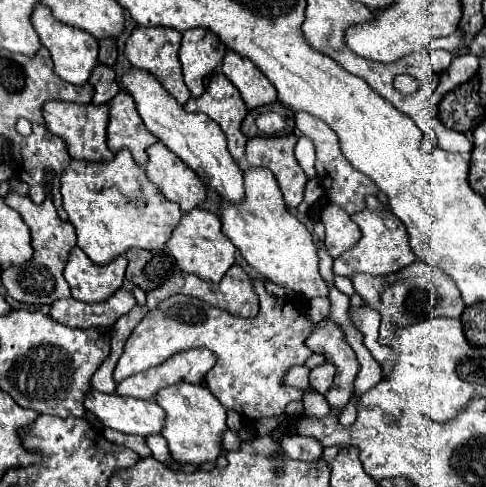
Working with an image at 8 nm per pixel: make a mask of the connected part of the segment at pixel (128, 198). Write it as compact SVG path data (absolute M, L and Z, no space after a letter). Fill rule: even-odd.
M120 149L112 161L102 163L70 159L60 183L64 209L78 235L78 247L96 265L106 265L134 247L162 251L182 217L178 203L166 199L164 193L146 179L146 171L136 165L128 149Z

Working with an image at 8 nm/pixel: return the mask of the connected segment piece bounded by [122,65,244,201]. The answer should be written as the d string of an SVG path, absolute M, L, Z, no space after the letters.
M130 65L128 69L122 71L122 85L124 89L134 97L138 113L150 133L154 133L170 151L174 151L196 175L212 187L218 195L230 199L230 201L240 201L244 197L244 181L242 181L242 171L234 163L232 155L228 153L226 147L226 135L214 123L208 115L204 113L188 113L158 81L152 73L138 69Z

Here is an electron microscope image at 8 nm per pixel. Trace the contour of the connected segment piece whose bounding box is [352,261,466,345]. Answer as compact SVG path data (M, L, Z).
M416 261L414 265L392 273L388 277L374 277L368 273L356 273L352 275L352 283L356 293L364 299L366 305L376 309L382 317L380 323L380 343L388 345L396 333L396 329L420 323L428 317L460 317L464 311L464 301L460 297L460 291L456 283L452 283L452 277L438 269L426 269L422 267L422 261Z

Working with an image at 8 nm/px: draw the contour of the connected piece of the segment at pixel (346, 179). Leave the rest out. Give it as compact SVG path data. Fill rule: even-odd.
M296 113L296 127L314 141L314 147L316 147L316 171L318 171L318 181L322 183L324 191L326 191L326 197L330 199L330 203L336 203L338 207L344 207L344 211L348 211L350 215L356 213L356 211L362 211L366 205L364 205L364 197L366 195L376 195L378 193L378 185L362 175L358 169L354 169L342 155L340 151L340 143L338 143L338 137L336 133L320 119L308 115L308 113Z

